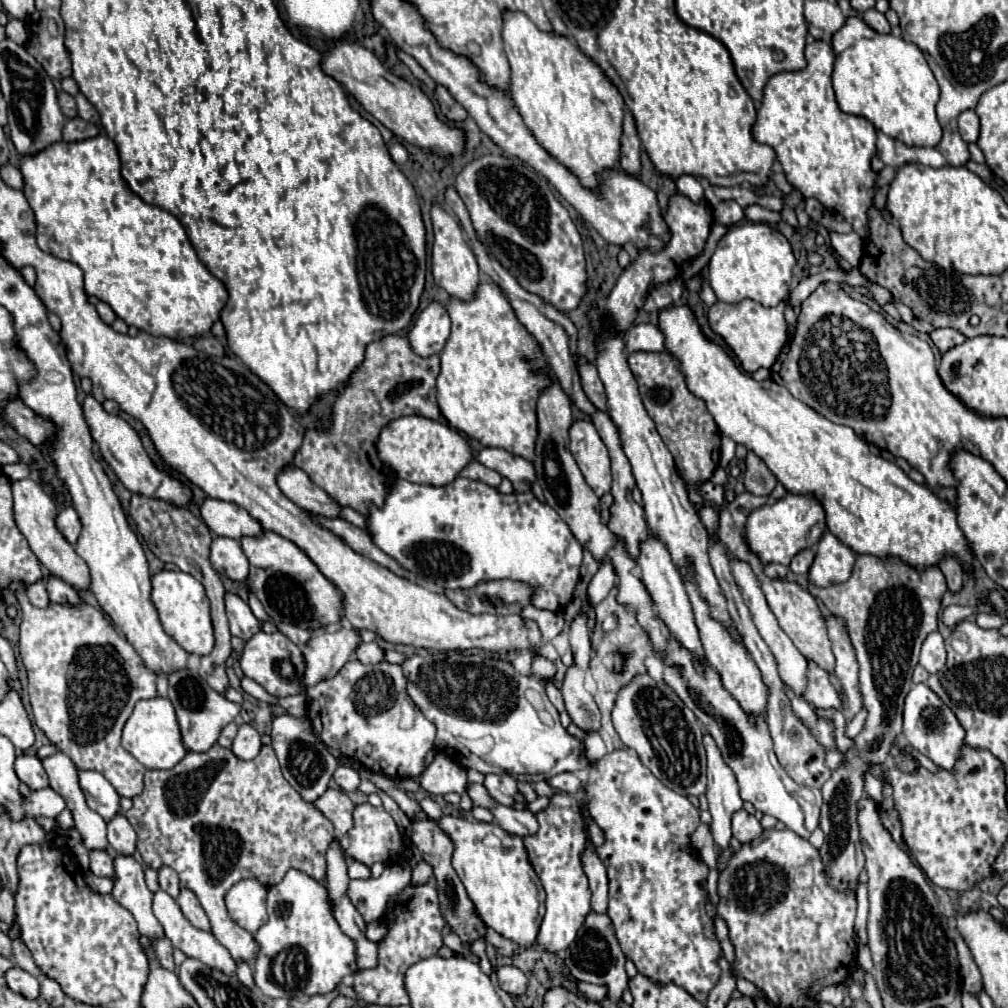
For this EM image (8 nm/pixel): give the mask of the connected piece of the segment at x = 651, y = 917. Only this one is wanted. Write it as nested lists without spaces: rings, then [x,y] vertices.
[[[630,749],[612,751],[590,765],[586,801],[590,817],[606,835],[606,843],[596,851],[608,869],[608,915],[614,923],[616,939],[624,955],[634,961],[642,975],[648,975],[658,983],[676,983],[694,999],[706,1003],[710,987],[714,987],[720,979],[720,943],[716,939],[712,919],[706,915],[704,889],[700,887],[700,883],[708,877],[708,867],[690,847],[690,833],[700,823],[698,809],[688,801],[688,797],[664,787]]]

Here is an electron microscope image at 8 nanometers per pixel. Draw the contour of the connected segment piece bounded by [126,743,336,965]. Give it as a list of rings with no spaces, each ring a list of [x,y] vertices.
[[[216,743],[216,747],[206,753],[186,753],[186,757],[172,769],[146,771],[144,785],[144,791],[132,797],[132,809],[126,811],[126,817],[138,835],[136,847],[140,847],[144,863],[152,869],[164,865],[172,867],[180,875],[180,887],[196,893],[210,919],[212,935],[230,951],[232,959],[248,961],[252,965],[258,945],[254,943],[252,933],[228,919],[224,905],[228,889],[242,879],[256,879],[264,887],[278,885],[290,867],[306,873],[314,881],[322,881],[326,875],[324,853],[330,839],[336,837],[334,825],[320,809],[302,801],[286,779],[282,779],[278,759],[270,745],[262,745],[256,759],[244,761]]]

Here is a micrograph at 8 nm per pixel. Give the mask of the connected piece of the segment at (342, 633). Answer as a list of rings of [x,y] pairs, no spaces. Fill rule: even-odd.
[[[340,629],[336,633],[320,633],[314,635],[304,647],[304,677],[302,677],[302,687],[312,687],[324,679],[334,677],[342,665],[354,655],[356,647],[360,643],[358,631],[348,631]]]

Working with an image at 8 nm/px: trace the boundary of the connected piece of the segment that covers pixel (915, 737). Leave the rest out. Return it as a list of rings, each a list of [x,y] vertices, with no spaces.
[[[918,683],[910,689],[910,693],[904,699],[904,725],[902,735],[908,739],[908,743],[922,755],[930,757],[938,767],[952,771],[954,765],[962,755],[964,749],[964,729],[950,707],[942,703],[942,699],[926,685]]]

